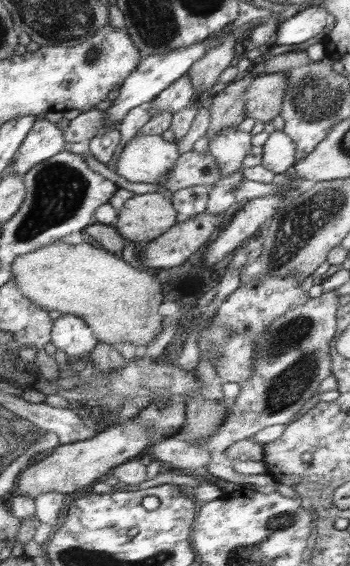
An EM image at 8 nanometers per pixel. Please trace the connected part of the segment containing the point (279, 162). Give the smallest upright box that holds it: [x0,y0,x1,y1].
[263,131,297,176]

